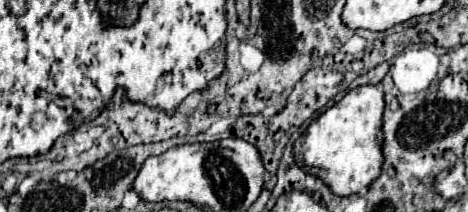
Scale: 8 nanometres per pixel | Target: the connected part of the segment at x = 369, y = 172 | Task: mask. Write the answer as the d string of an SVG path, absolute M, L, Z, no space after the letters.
M358 86L350 90L338 104L320 114L294 142L296 164L306 172L316 174L336 196L364 194L370 182L382 172L382 112L384 92L380 86Z

